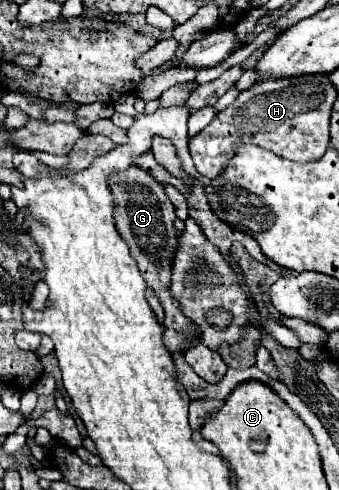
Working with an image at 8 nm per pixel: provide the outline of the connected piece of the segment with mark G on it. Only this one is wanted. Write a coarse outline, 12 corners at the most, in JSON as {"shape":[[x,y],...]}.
{"shape":[[148,172],[114,174],[118,232],[164,308],[194,325],[170,292],[174,206]]}

